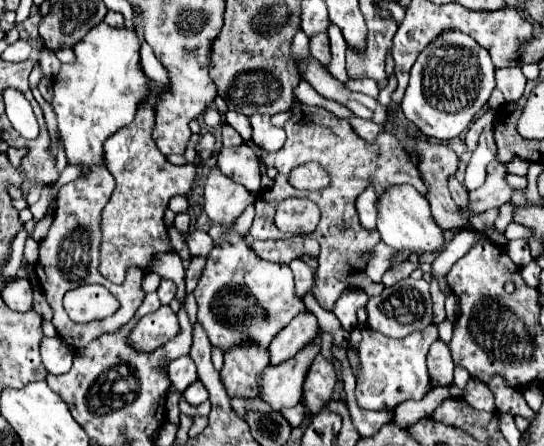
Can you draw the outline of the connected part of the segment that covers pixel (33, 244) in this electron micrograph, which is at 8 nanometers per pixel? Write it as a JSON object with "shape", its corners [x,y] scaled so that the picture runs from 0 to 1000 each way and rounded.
{"shape":[[[51,531],[46,543],[46,565],[44,576],[48,590],[55,594],[64,594],[72,578],[72,547],[61,534]]]}

